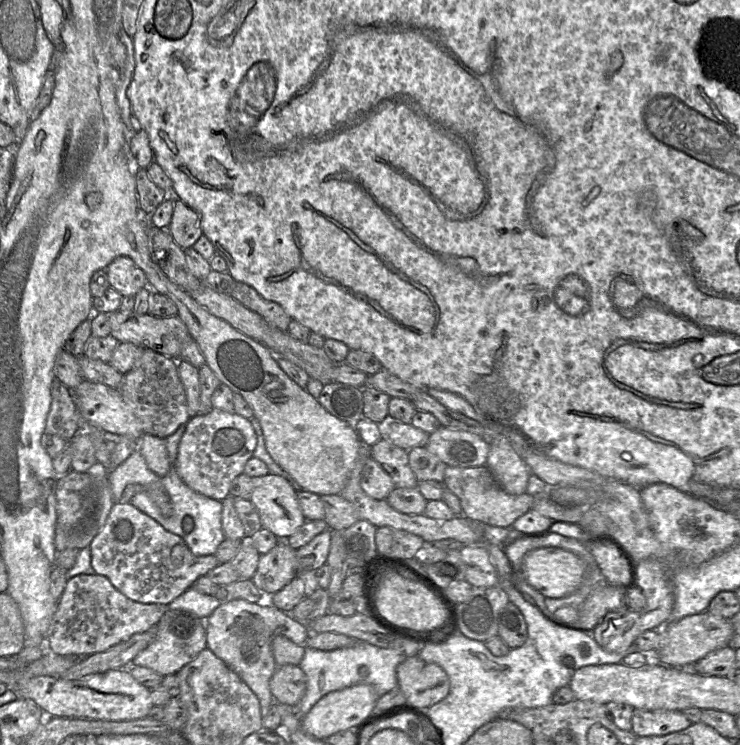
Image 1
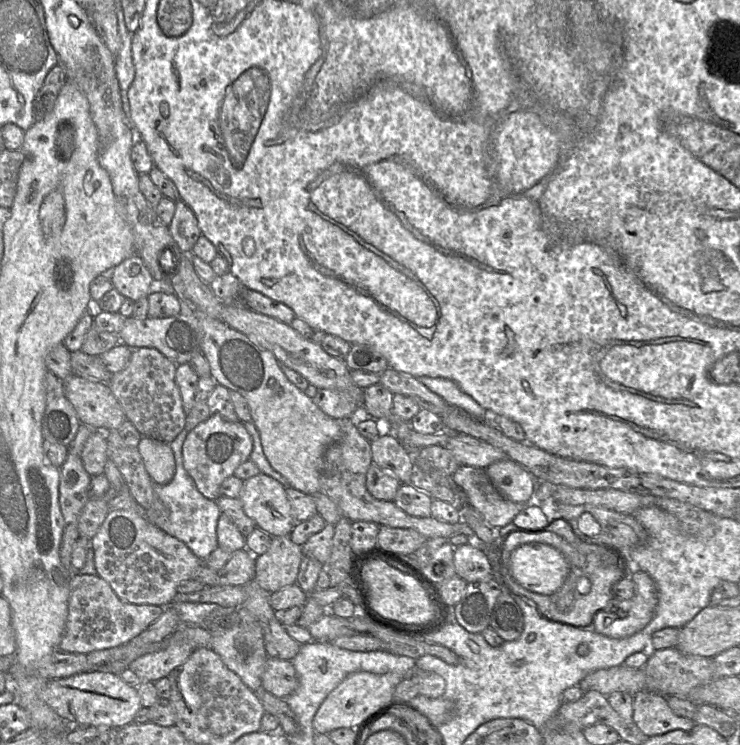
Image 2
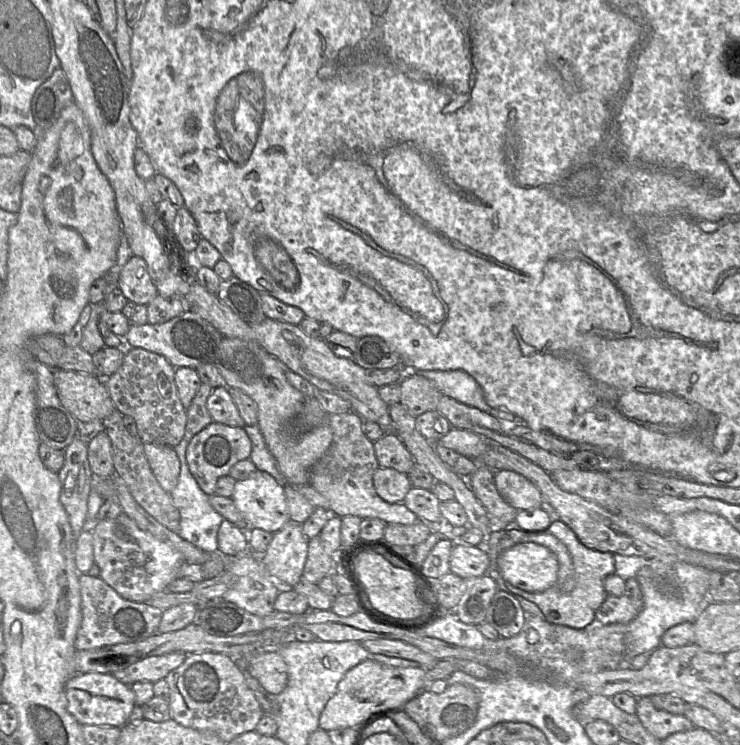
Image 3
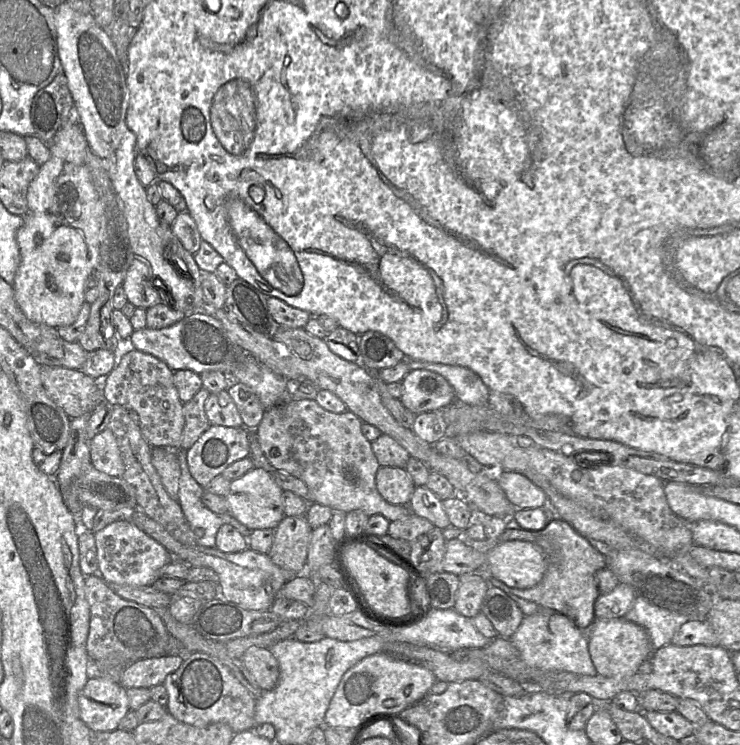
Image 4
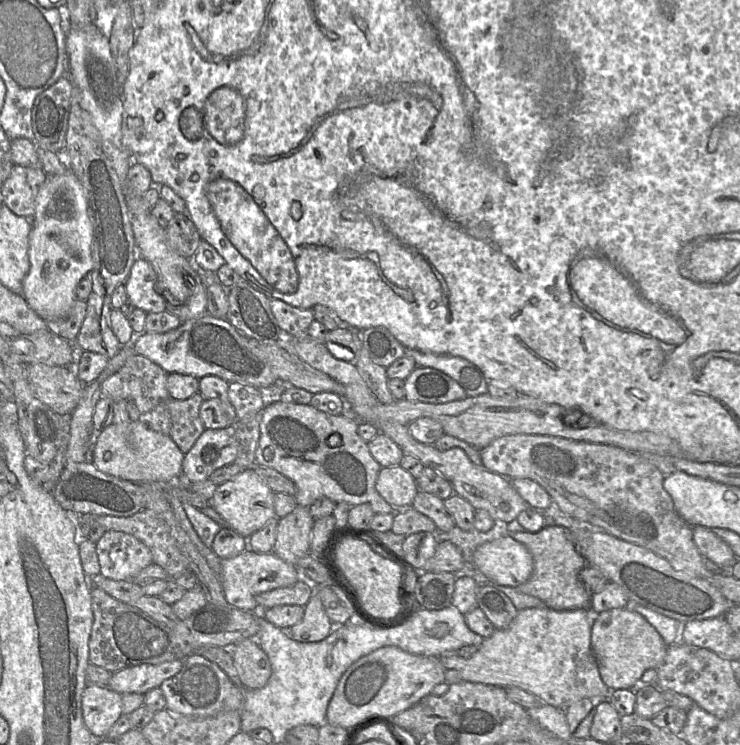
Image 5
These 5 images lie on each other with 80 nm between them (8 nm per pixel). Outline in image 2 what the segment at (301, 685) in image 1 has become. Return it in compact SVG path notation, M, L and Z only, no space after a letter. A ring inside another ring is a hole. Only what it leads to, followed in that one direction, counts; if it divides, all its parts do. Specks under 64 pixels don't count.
M268 657L262 687L278 698L291 695L298 687L297 673L291 661Z

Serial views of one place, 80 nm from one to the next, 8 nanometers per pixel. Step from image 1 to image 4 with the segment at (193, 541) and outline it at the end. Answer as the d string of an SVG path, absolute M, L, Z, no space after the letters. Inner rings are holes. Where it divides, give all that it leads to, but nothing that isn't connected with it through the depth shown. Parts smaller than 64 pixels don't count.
M187 462L179 463L181 476L177 502L196 537L197 545L215 548L216 536L224 521L203 504L202 496L205 490L192 477Z

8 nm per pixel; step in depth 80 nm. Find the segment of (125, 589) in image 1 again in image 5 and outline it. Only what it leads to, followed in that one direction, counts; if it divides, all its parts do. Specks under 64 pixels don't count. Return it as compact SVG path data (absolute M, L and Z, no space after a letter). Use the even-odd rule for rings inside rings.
M108 530L96 543L100 574L113 580L131 580L153 563L151 550L131 534Z

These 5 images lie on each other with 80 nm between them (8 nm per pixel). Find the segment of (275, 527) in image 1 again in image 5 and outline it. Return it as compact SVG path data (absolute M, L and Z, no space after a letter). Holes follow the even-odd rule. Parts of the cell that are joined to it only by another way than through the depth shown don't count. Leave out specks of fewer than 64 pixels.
M254 468L245 469L229 481L218 485L209 503L229 523L231 529L244 538L249 538L276 518L274 492L257 475Z

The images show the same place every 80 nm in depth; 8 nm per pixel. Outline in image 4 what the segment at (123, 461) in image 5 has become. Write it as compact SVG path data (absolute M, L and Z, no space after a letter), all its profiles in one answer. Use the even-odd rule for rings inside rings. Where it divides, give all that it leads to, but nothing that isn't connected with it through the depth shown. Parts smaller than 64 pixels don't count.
M106 428L91 439L90 460L95 469L121 478L125 466L113 432Z

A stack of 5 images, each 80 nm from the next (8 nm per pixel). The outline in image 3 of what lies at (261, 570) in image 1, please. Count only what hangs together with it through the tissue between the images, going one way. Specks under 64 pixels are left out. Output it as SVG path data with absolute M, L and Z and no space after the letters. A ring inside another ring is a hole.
M289 521L273 534L268 549L260 556L267 572L282 588L293 588L302 580L308 541L302 524Z

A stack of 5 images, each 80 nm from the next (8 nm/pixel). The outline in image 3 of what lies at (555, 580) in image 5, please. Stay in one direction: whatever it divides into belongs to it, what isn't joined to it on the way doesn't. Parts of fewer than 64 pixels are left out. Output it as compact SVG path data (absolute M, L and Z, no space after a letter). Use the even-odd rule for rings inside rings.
M555 517L547 530L542 532L528 532L521 528L493 531L484 536L485 549L482 551L489 555L490 567L499 573L496 564L498 556L516 544L527 542L542 545L556 555L559 564L557 580L547 590L537 593L526 592L505 581L510 592L535 603L549 623L575 629L583 629L594 624L595 612L608 596L604 589L604 580L616 572L615 555L588 548L563 521Z

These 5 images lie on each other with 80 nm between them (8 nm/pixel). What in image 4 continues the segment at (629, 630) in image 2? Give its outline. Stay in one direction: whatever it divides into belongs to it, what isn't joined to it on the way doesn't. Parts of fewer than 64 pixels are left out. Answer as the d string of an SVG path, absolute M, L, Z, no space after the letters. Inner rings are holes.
M619 583L611 592L599 595L594 604L595 619L623 618L631 609L636 594L631 586Z

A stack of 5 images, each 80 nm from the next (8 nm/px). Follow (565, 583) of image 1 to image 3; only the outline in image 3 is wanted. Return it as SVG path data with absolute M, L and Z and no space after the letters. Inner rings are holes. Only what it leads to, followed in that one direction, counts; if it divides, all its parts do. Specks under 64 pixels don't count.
M533 542L503 551L496 560L504 581L526 592L543 592L557 580L559 564L548 548Z

